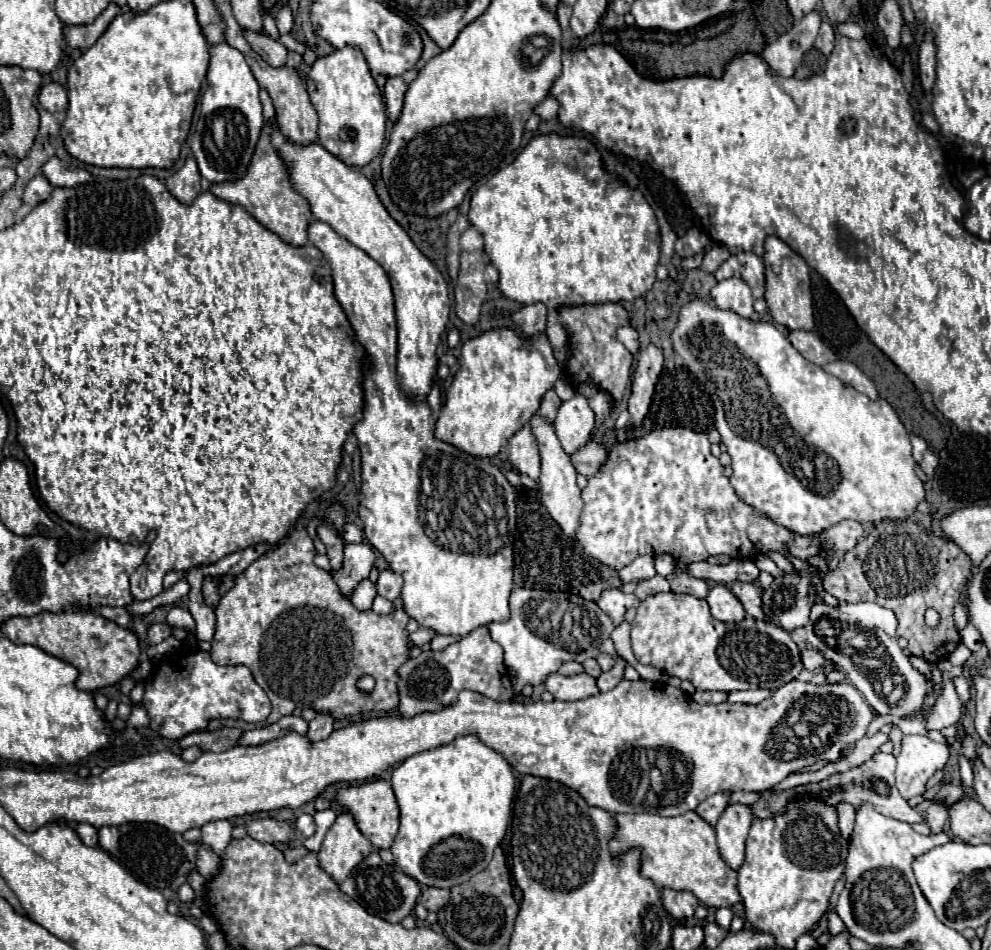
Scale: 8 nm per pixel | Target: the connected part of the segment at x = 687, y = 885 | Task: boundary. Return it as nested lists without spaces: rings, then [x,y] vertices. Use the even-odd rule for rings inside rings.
[[[696,812],[664,818],[658,814],[614,814],[616,832],[610,838],[612,856],[626,854],[630,848],[640,848],[640,874],[652,880],[658,888],[692,892],[704,906],[722,908],[740,902],[736,888],[738,874],[732,872],[716,846],[714,828]]]

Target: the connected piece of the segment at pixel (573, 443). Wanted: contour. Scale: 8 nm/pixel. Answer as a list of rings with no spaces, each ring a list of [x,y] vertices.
[[[576,394],[572,400],[564,402],[554,420],[556,434],[568,454],[574,454],[582,448],[596,428],[596,416],[588,406],[588,400],[582,394]]]

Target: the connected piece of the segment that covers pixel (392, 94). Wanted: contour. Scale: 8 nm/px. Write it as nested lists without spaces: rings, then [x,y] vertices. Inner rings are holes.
[[[398,76],[398,78],[388,78],[386,86],[384,86],[384,98],[386,98],[386,110],[388,110],[388,118],[392,122],[398,120],[400,116],[400,108],[404,104],[404,92],[406,92],[406,82]]]

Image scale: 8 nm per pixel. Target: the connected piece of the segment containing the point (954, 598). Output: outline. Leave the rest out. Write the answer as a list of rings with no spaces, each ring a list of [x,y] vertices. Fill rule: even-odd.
[[[886,520],[876,522],[872,532],[864,536],[852,552],[848,552],[844,564],[840,564],[840,572],[824,574],[824,588],[838,600],[868,600],[890,608],[898,618],[896,634],[910,642],[910,652],[928,662],[940,662],[946,660],[960,644],[960,636],[952,620],[952,608],[966,590],[970,568],[970,556],[954,542],[930,534],[910,520]],[[926,608],[934,608],[940,614],[940,624],[936,628],[926,626]]]

